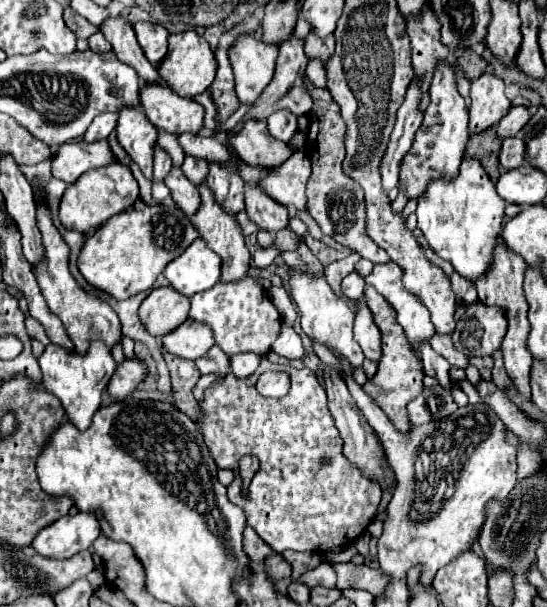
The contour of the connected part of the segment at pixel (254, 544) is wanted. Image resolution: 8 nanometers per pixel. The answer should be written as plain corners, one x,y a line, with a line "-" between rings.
246,526
244,530
244,550
252,562
262,562
266,560
266,556
276,554
250,526

